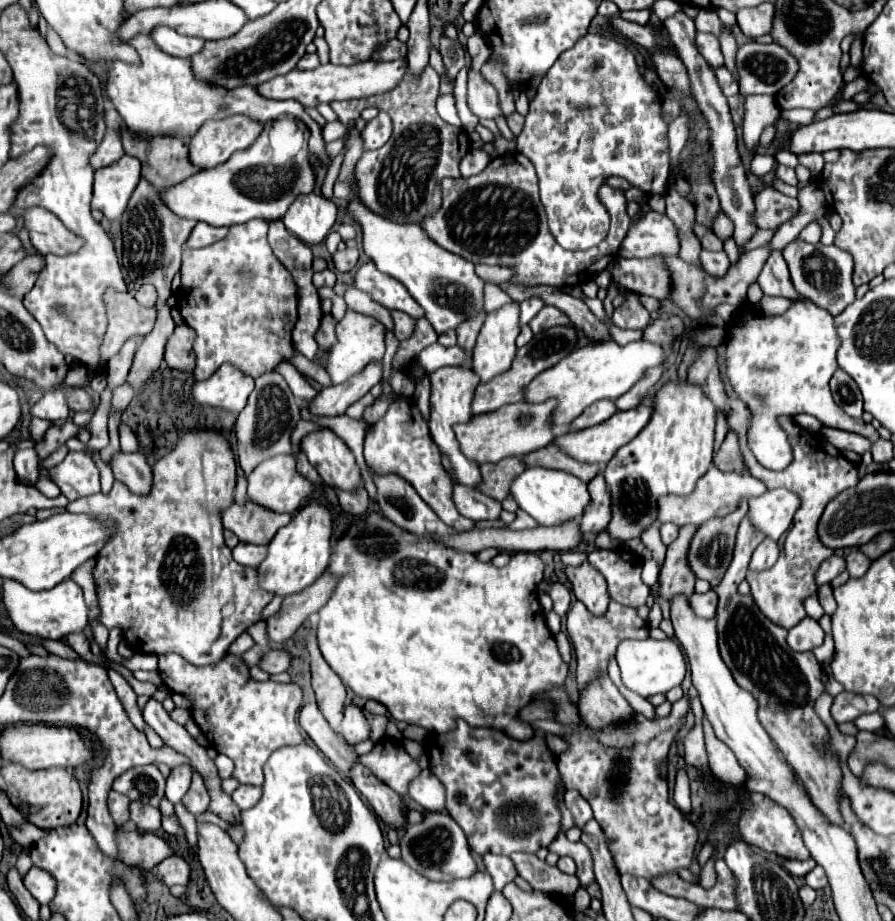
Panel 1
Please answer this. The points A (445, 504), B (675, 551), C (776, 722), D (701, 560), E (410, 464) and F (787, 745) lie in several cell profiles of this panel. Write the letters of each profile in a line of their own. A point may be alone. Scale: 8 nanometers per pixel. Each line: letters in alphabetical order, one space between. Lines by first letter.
A E
B
C F
D

